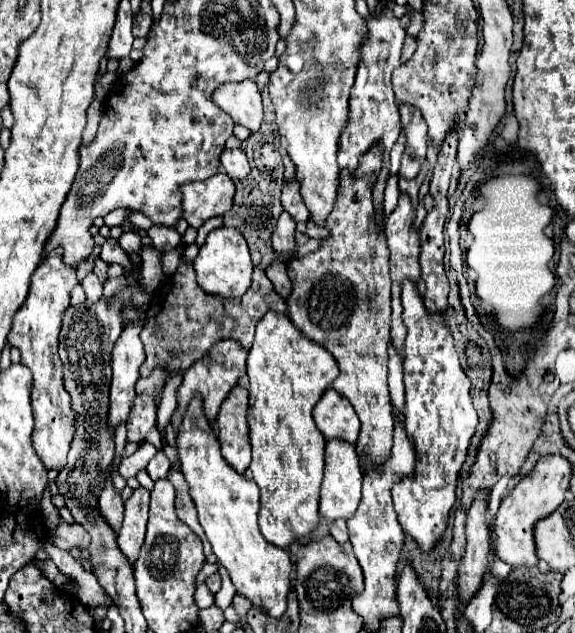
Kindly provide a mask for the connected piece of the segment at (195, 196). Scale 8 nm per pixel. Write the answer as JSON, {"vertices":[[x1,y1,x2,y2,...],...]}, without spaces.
{"vertices":[[223,172,207,178,205,182,189,182,181,190,183,194,183,220,199,228,213,216,223,216,233,206,235,184]]}

